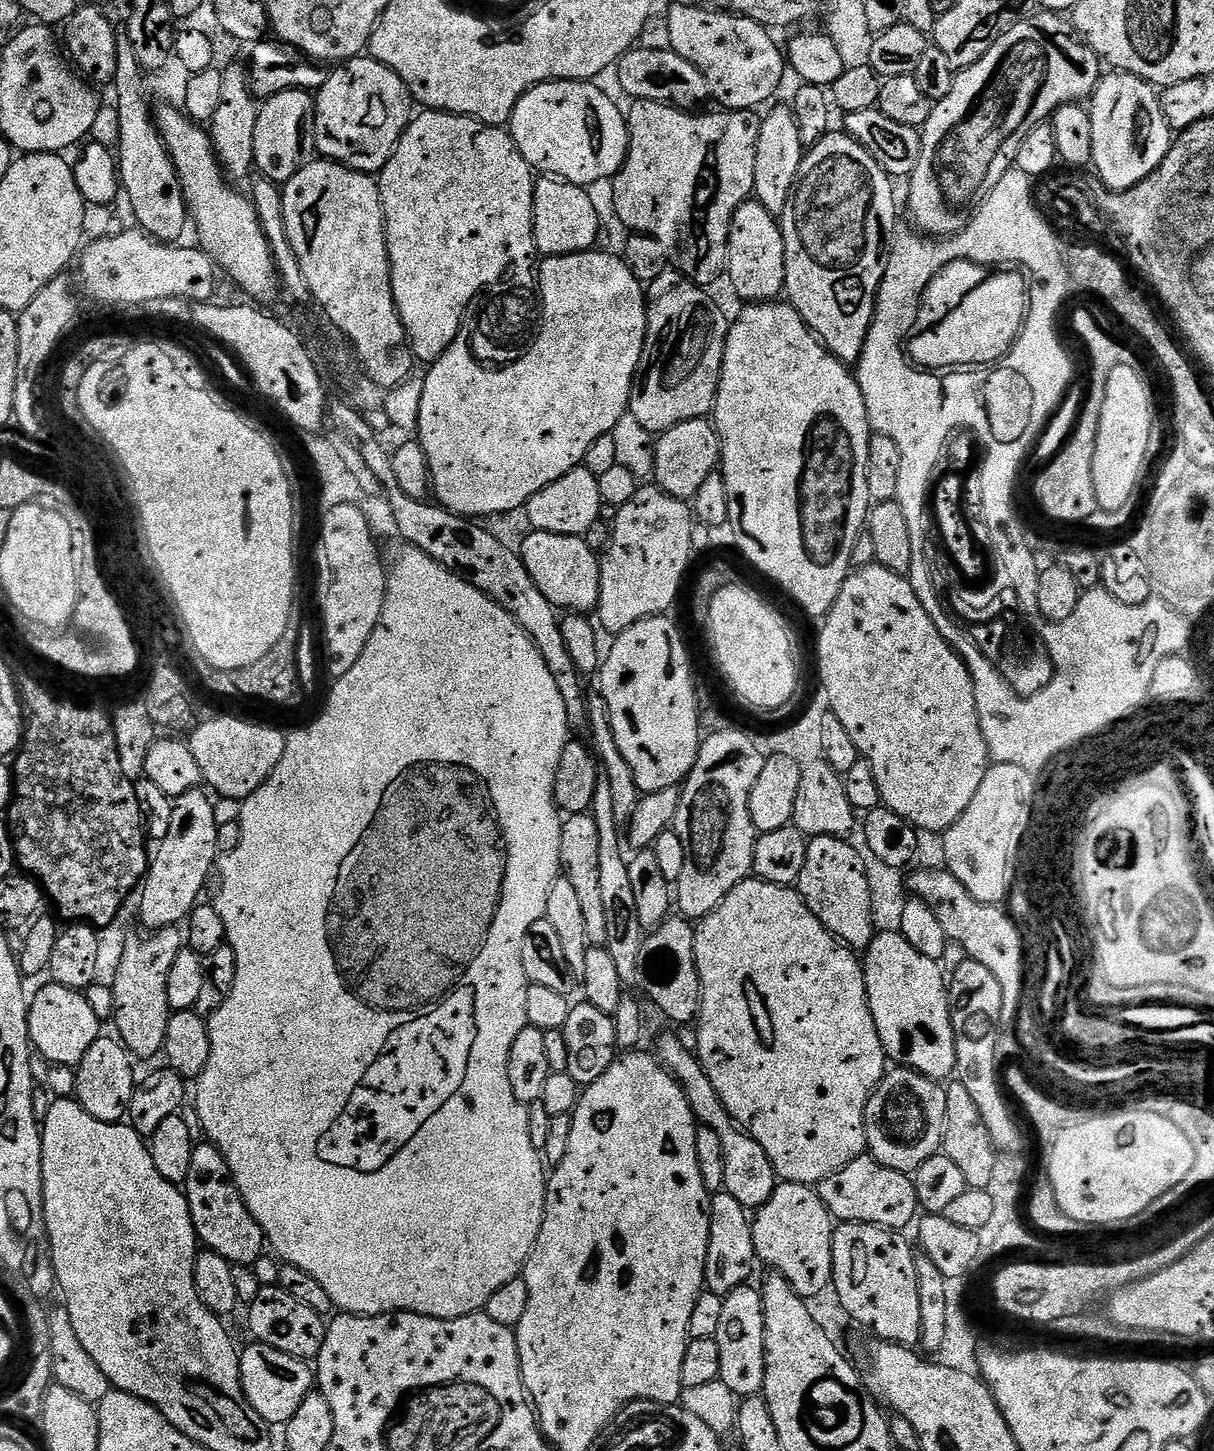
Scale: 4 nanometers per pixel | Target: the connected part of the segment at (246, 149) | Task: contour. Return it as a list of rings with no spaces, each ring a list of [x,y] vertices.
[[[232,64],[222,71],[222,106],[210,121],[210,135],[220,166],[233,181],[251,177],[254,172],[254,126],[258,126],[260,104],[252,94],[249,73],[240,64]]]

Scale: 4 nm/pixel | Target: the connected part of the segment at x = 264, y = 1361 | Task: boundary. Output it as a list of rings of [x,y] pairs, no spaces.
[[[252,1342],[248,1349],[240,1352],[240,1381],[250,1406],[258,1410],[260,1417],[270,1426],[283,1426],[298,1414],[298,1406],[302,1406],[309,1392],[313,1391],[314,1372],[305,1361]]]

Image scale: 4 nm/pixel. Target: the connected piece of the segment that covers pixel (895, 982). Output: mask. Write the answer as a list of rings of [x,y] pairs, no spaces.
[[[877,931],[862,963],[870,1014],[874,1014],[885,1057],[931,1080],[947,1081],[956,1071],[956,1035],[950,1022],[949,985],[943,980],[941,965],[920,954],[900,931]]]

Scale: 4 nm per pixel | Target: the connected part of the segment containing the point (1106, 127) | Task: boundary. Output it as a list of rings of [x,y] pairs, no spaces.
[[[1112,70],[1101,75],[1090,97],[1090,111],[1094,126],[1092,164],[1103,187],[1124,192],[1142,182],[1166,158],[1174,133],[1164,117],[1160,98],[1153,85],[1129,72]]]

